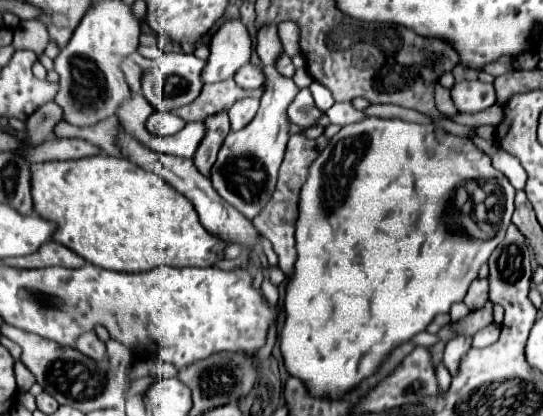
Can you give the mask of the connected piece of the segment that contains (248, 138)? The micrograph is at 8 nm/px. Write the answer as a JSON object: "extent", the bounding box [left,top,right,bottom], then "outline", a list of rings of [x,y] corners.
{"extent":[211,24,303,220],"outline":[[[265,24],[257,32],[257,56],[261,60],[261,70],[265,74],[265,84],[263,84],[263,96],[261,96],[261,106],[255,114],[255,118],[241,130],[229,132],[227,138],[223,140],[223,146],[217,154],[217,162],[213,164],[211,170],[211,182],[217,194],[229,202],[235,210],[239,210],[247,220],[253,220],[265,206],[265,202],[271,198],[279,174],[279,166],[283,160],[285,146],[293,134],[301,134],[303,128],[293,124],[287,116],[287,108],[297,96],[299,88],[297,84],[283,76],[277,70],[277,60],[285,54],[277,24]]]}

